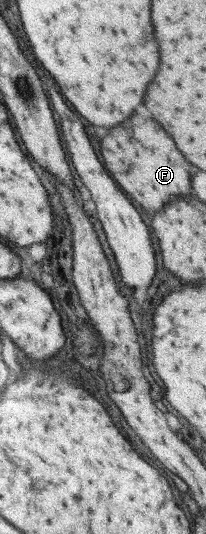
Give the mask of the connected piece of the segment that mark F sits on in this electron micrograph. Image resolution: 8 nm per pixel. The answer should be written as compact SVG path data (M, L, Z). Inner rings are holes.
M132 114L126 122L108 130L108 134L102 138L100 154L112 178L148 212L160 210L166 202L170 202L172 196L190 194L190 164L162 126L150 118Z

